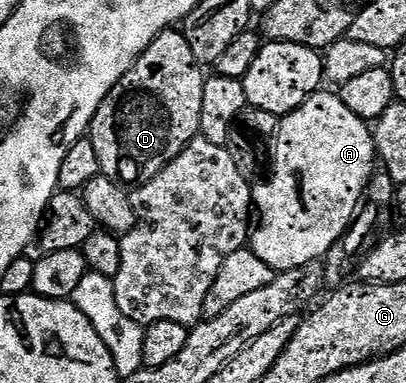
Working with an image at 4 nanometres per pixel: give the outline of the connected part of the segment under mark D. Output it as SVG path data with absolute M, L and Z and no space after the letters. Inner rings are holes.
M172 28L157 37L119 79L116 87L108 91L90 120L88 140L96 147L96 155L100 158L101 176L123 187L137 187L154 178L167 161L176 159L176 155L200 134L200 106L204 100L205 82L203 66L196 55L192 55L192 47L188 47L188 39L181 31Z

